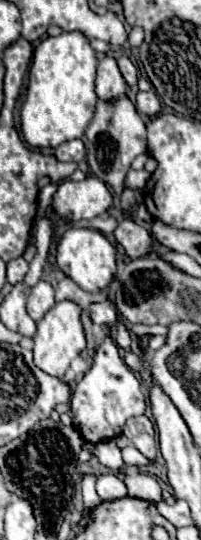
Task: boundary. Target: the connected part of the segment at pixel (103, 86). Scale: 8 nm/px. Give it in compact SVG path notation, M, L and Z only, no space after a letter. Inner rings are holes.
M106 55L98 63L96 71L96 95L104 101L116 101L120 95L126 95L128 85L124 83L124 77L120 75L120 69L116 65L116 59Z

